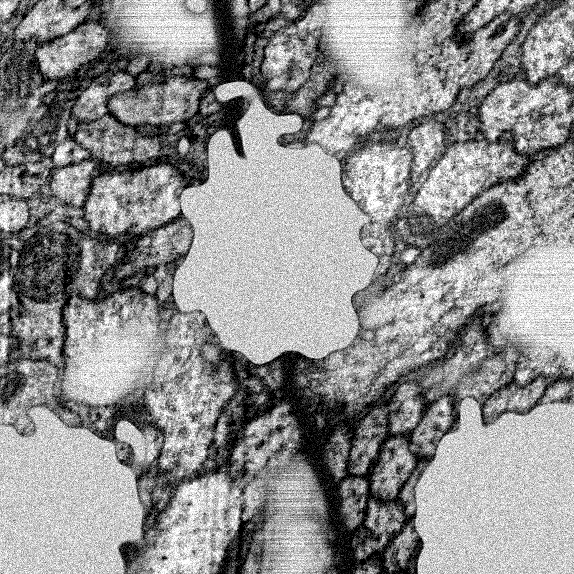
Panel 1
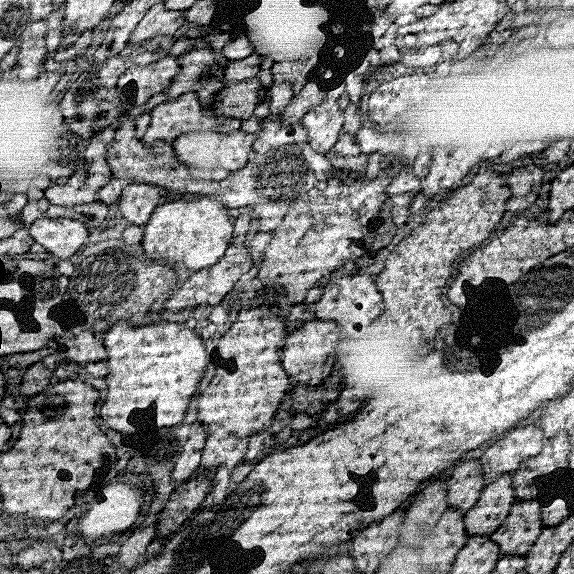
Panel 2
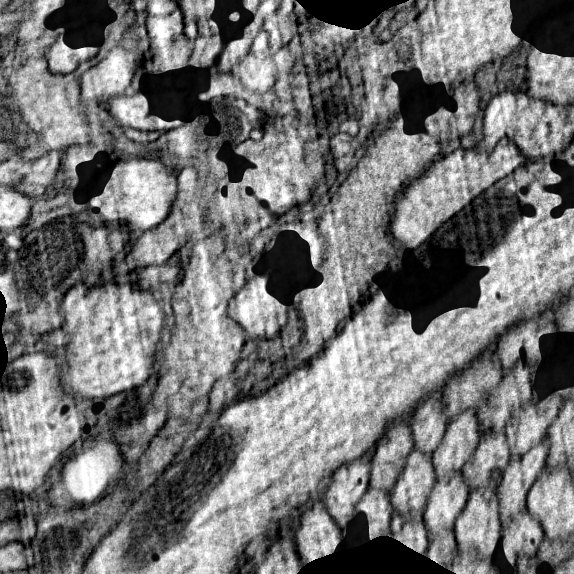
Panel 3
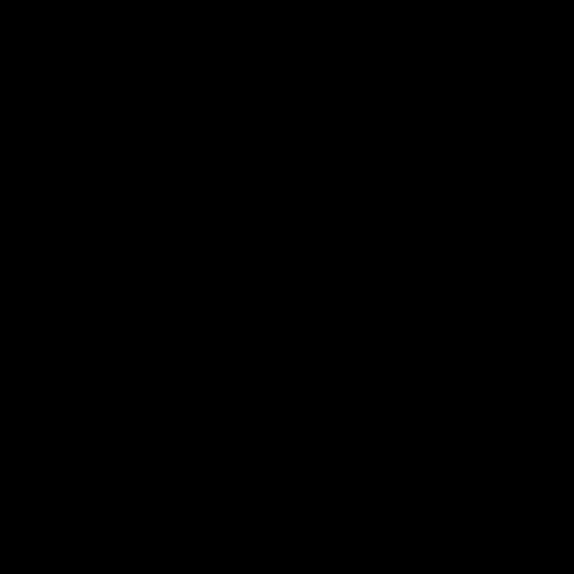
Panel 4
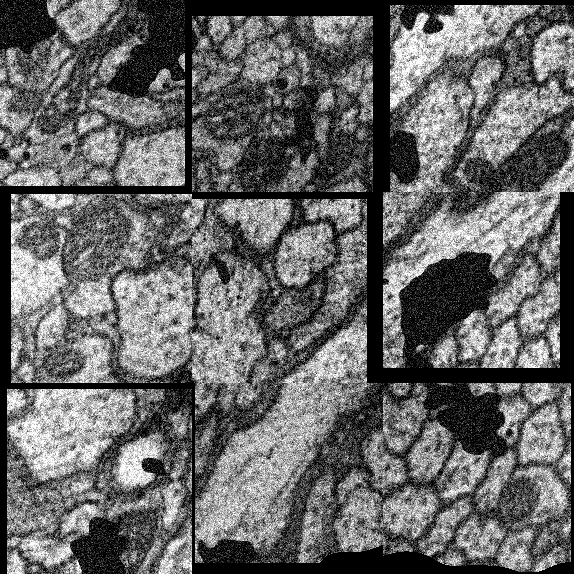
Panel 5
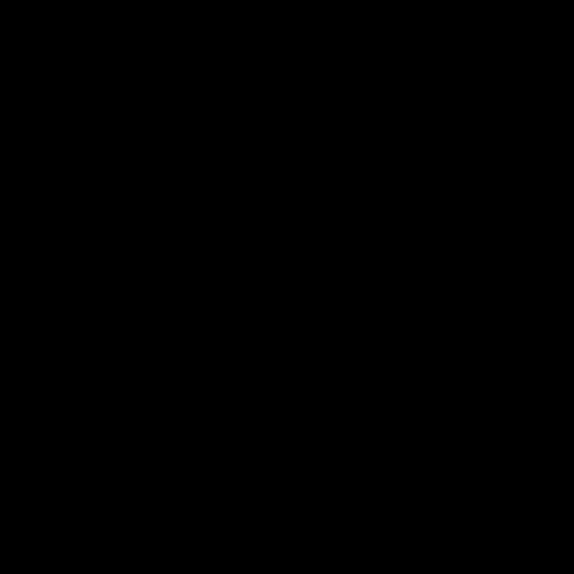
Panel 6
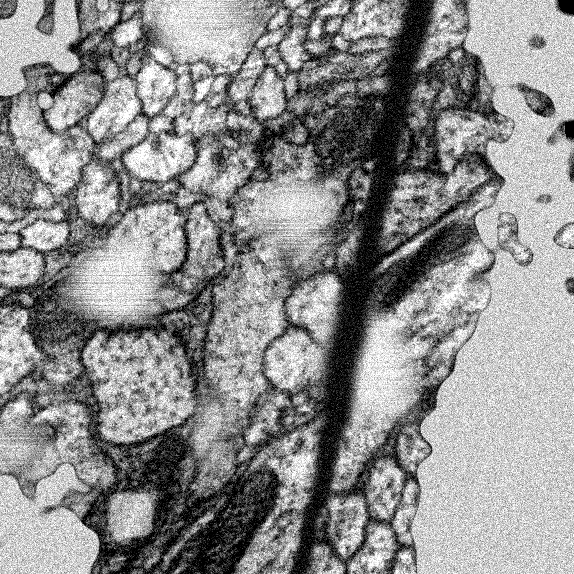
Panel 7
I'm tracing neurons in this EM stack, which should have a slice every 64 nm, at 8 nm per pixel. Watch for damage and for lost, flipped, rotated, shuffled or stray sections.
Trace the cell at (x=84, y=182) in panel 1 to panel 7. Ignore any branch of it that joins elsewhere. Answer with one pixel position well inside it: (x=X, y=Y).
(x=100, y=197)

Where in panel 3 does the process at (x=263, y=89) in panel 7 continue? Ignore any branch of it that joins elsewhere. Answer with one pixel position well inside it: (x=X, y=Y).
(x=257, y=72)

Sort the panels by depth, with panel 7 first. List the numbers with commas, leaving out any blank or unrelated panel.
7, 3, 2, 5, 1

